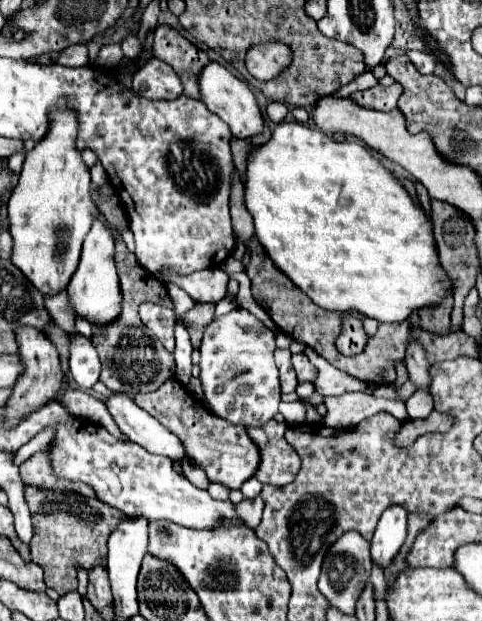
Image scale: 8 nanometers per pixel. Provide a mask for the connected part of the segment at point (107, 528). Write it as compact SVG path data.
M26 486L26 502L36 520L34 538L30 542L32 562L44 568L46 584L58 594L76 590L74 564L90 570L96 562L100 562L100 558L106 558L108 534L112 534L120 522L128 520L126 514L120 514L120 510L100 502L98 498L82 498L74 492L52 492Z

